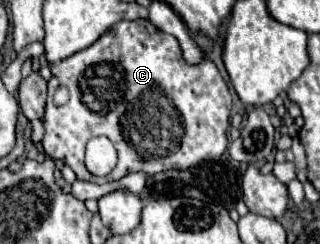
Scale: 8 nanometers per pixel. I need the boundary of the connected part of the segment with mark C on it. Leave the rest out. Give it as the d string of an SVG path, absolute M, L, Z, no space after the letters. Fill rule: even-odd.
M120 20L92 46L76 52L60 64L52 64L50 68L52 78L48 80L48 100L42 116L46 130L42 148L52 160L60 160L70 166L78 180L104 184L110 180L120 180L130 172L158 174L166 170L186 170L206 160L218 160L228 146L226 130L230 124L232 98L218 68L208 58L202 58L198 64L188 64L180 42L174 36L160 32L148 20ZM58 86L66 86L70 92L70 100L62 106L54 106L52 102ZM94 136L110 138L118 152L116 168L104 178L92 176L84 166L84 148Z

